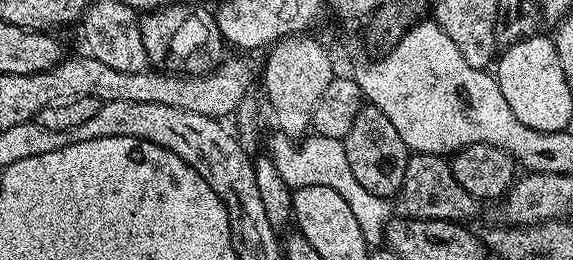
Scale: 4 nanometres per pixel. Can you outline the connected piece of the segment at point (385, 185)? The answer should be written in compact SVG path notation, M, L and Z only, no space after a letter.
M371 105L360 106L354 117L354 125L350 125L350 133L346 133L342 142L350 173L354 173L354 178L358 180L358 185L362 185L362 189L386 200L399 196L410 152L406 141L398 137L398 129L394 129L390 117L386 117L382 109Z

